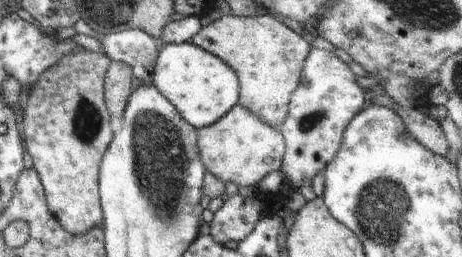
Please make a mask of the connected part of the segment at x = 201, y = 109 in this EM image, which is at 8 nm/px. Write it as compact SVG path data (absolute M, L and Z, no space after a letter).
M190 42L164 45L151 82L195 129L214 124L239 102L240 87L236 73L223 60Z

